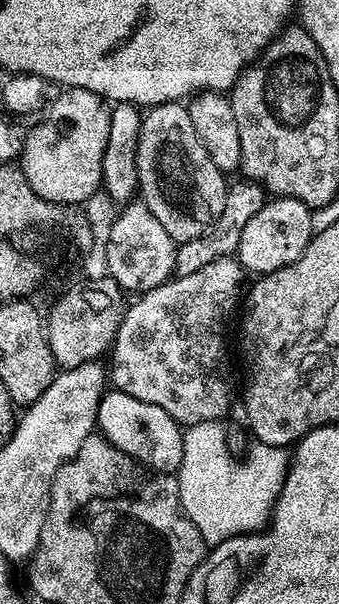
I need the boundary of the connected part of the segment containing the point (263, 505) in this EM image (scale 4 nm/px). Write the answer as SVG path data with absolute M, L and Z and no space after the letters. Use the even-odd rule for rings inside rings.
M201 421L198 425L190 425L184 430L183 459L175 474L183 511L193 520L199 535L209 547L218 545L229 537L239 537L242 533L256 533L270 520L273 504L281 495L290 463L284 448L260 443L253 443L249 454L242 461L236 461L224 435L221 434L221 427L221 421Z

